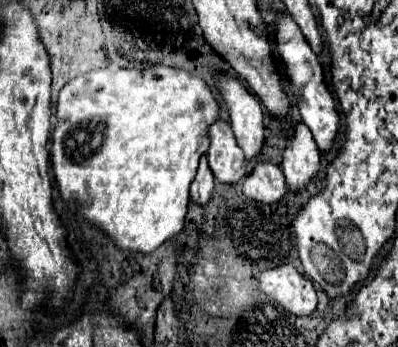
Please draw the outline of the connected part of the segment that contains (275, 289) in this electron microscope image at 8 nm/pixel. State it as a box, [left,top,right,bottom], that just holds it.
[261,264,317,316]

